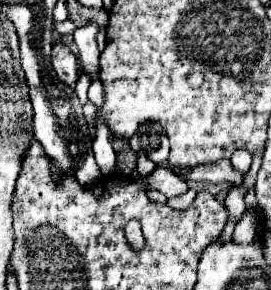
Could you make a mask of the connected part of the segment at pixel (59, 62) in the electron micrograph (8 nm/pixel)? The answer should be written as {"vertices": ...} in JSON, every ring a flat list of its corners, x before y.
{"vertices":[[64,43,52,45,52,69,56,71,58,79,64,81,68,87,76,87,78,71,76,71,76,57]]}

